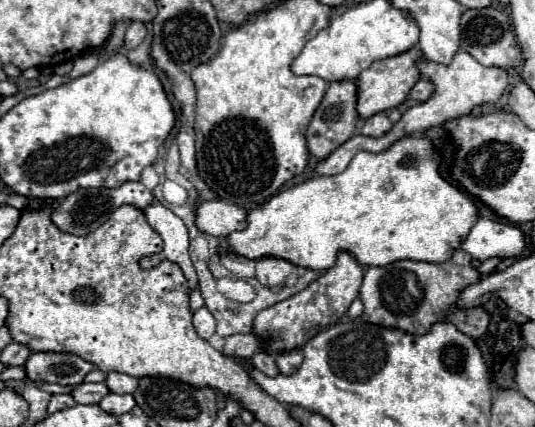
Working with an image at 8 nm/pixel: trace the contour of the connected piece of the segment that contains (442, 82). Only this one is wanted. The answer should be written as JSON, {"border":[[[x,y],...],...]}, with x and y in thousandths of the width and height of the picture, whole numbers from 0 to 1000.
{"border":[[[856,119],[845,138],[841,152],[822,152],[822,148],[811,148],[811,143],[800,143],[796,133],[785,133],[778,138],[778,157],[785,166],[789,180],[796,180],[807,199],[811,199],[811,218],[804,222],[800,237],[793,241],[778,241],[774,251],[766,251],[751,279],[744,288],[733,293],[733,302],[714,316],[714,321],[684,321],[684,316],[662,316],[654,321],[643,340],[636,340],[617,368],[609,368],[594,391],[591,400],[598,410],[628,410],[628,405],[639,405],[654,372],[673,358],[673,354],[688,354],[688,358],[714,358],[721,349],[729,349],[740,330],[755,326],[755,321],[766,321],[766,316],[781,316],[781,311],[793,311],[807,297],[819,297],[826,293],[830,283],[837,279],[849,279],[849,274],[860,274],[860,269],[875,269],[882,265],[882,255],[890,246],[908,246],[908,241],[923,241],[935,232],[935,222],[942,218],[942,208],[950,204],[950,171],[942,162],[931,162],[931,157],[905,157],[897,152],[882,129],[875,129],[871,119]]]}

